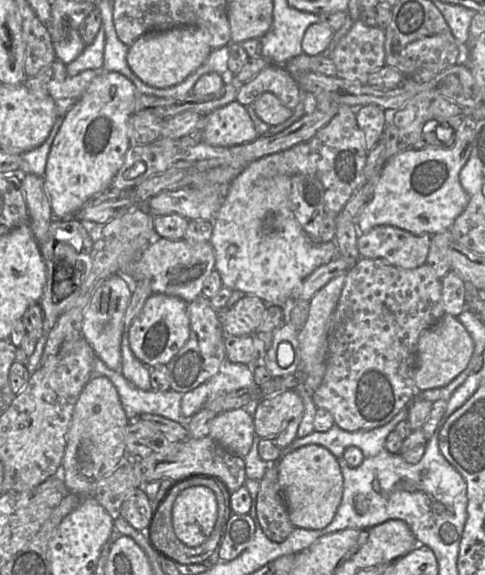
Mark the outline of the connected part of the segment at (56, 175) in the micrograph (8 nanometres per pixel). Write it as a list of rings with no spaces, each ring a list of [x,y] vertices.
[[[105,72],[92,79],[82,97],[66,113],[52,142],[43,176],[55,218],[75,219],[77,212],[91,197],[111,188],[112,180],[132,145],[131,116],[137,95],[135,85],[127,77],[118,72]]]

